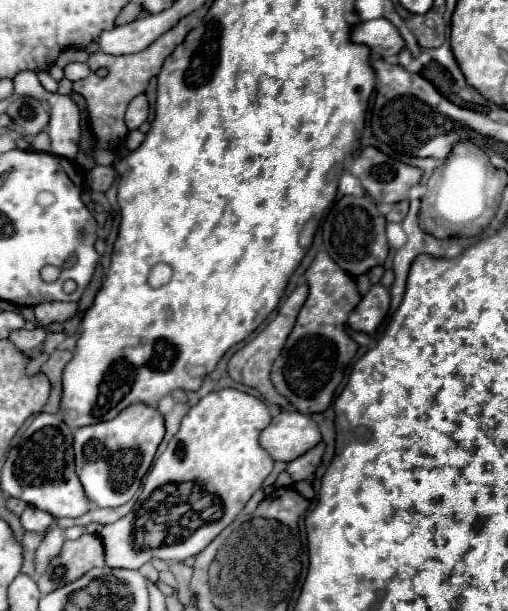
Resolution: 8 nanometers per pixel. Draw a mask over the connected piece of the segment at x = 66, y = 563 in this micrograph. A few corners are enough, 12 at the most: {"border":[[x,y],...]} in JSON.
{"border":[[94,534],[66,540],[36,576],[42,594],[104,566],[104,544]]}

